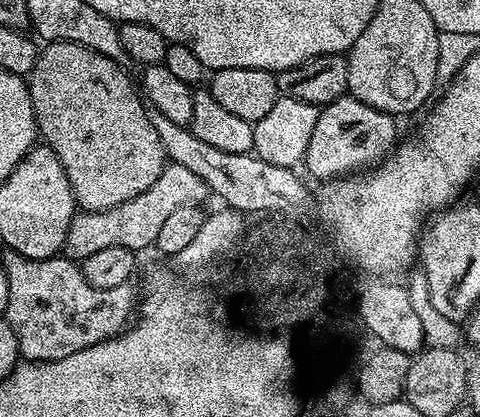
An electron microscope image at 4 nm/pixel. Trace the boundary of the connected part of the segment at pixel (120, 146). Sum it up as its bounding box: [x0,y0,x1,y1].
[26,41,166,211]

